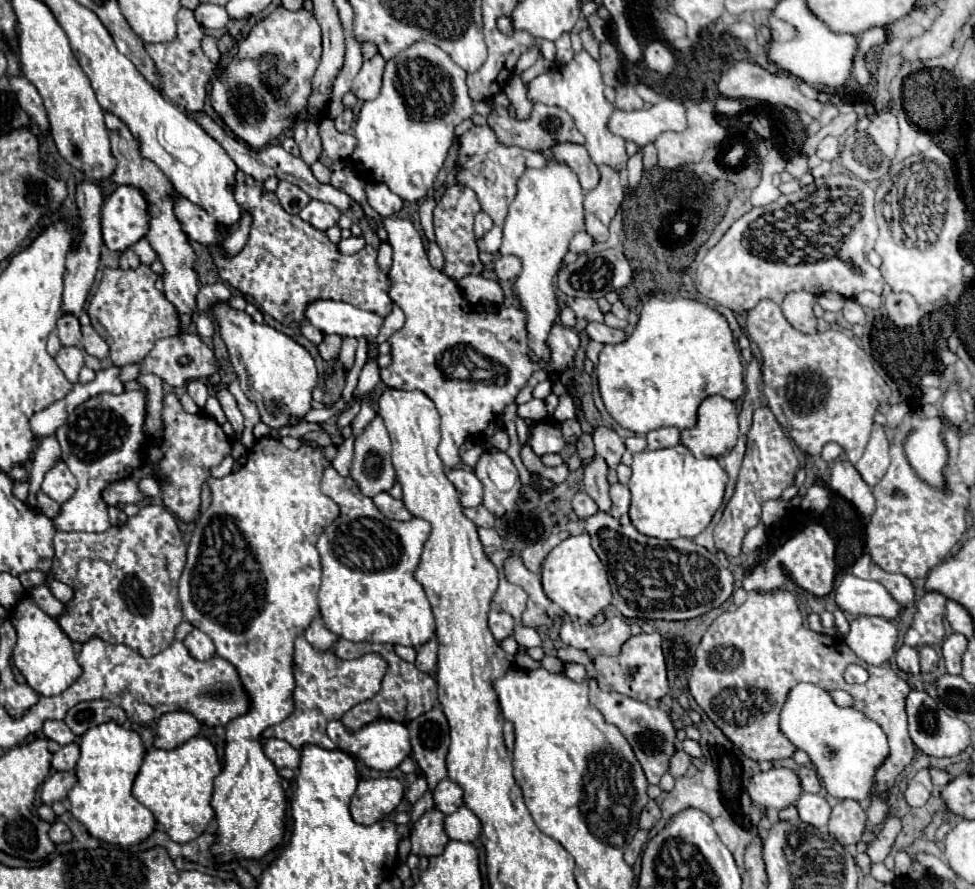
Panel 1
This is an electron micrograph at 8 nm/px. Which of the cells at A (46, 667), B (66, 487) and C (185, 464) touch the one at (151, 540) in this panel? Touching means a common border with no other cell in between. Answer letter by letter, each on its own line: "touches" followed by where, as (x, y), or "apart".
A: touches (64, 631)
B: apart
C: touches (169, 510)

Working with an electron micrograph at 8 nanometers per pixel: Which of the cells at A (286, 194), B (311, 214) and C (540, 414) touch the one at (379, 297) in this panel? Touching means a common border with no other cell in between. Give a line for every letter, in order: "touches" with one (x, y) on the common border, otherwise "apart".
A: touches (282, 206)
B: touches (310, 223)
C: apart

